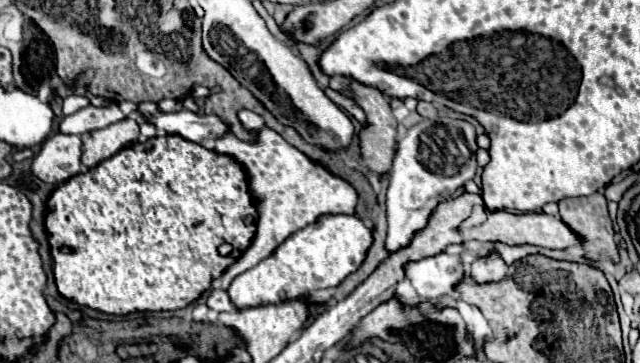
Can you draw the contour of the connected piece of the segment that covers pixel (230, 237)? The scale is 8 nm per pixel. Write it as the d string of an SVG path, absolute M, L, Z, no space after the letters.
M153 137L145 143L133 143L113 157L101 161L93 169L89 169L83 175L75 175L67 181L63 181L59 187L53 189L47 201L45 209L45 231L49 241L49 251L53 259L53 277L55 285L63 299L73 301L77 305L85 305L89 309L109 313L109 315L129 315L129 313L143 313L143 311L177 311L187 305L191 305L195 299L199 299L213 283L213 279L221 277L223 271L235 261L233 255L219 257L217 249L223 243L233 245L235 251L245 251L251 245L253 233L257 223L257 209L253 209L253 201L249 201L249 193L245 189L245 173L241 173L241 165L235 161L229 161L229 157L221 157L219 153L213 153L197 143L185 141L183 137Z

